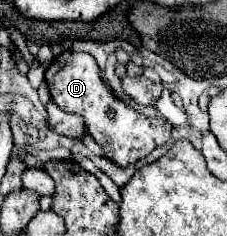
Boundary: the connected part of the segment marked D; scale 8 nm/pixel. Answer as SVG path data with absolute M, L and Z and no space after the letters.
M65 51L59 55L45 71L45 83L59 109L81 115L85 119L87 133L101 145L105 157L119 167L137 163L155 147L161 147L171 139L173 125L165 118L145 117L111 95L111 91L101 83L99 67L89 53Z

